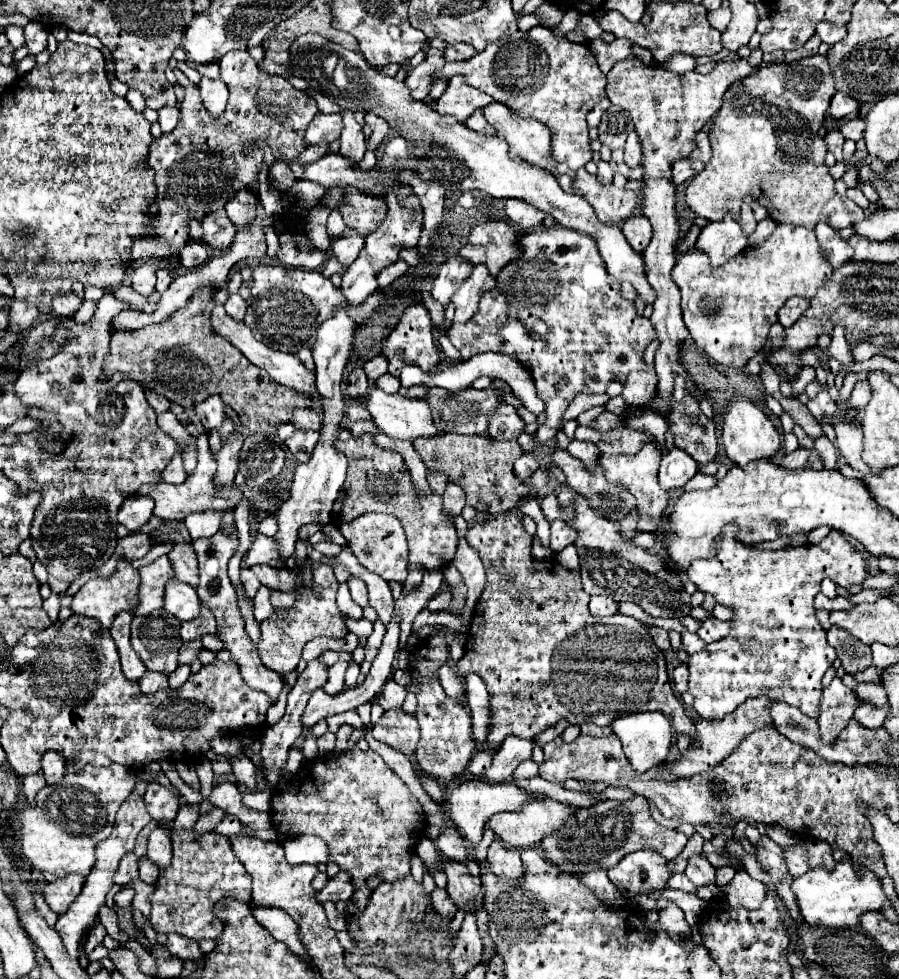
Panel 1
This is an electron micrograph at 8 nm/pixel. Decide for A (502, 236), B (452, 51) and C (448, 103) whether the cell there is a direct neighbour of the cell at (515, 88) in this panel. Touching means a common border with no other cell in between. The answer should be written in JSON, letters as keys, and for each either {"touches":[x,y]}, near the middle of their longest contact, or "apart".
{"A":"apart","B":{"touches":[461,59]},"C":{"touches":[473,86]}}

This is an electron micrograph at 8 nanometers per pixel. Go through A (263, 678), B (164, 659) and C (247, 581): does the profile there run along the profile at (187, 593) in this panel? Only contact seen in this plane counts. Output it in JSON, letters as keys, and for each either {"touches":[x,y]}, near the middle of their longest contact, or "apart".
{"A":{"touches":[197,594]},"B":{"touches":[171,614]},"C":"apart"}

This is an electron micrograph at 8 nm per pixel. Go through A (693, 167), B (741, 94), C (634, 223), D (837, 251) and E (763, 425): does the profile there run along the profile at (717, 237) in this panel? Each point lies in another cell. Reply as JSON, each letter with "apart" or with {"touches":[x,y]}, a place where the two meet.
{"A":"apart","B":{"touches":[724,215]},"C":"apart","D":"apart","E":"apart"}

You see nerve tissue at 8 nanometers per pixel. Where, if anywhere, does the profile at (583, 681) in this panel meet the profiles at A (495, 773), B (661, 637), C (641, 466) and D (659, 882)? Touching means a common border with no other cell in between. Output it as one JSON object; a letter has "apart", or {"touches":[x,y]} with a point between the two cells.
{"A":{"touches":[513,735]},"B":{"touches":[652,641]},"C":"apart","D":"apart"}

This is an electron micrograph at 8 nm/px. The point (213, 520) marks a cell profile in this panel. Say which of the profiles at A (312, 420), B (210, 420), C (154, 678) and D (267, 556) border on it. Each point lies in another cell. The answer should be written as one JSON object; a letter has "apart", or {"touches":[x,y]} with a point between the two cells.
{"A":"apart","B":"apart","C":"apart","D":"apart"}

